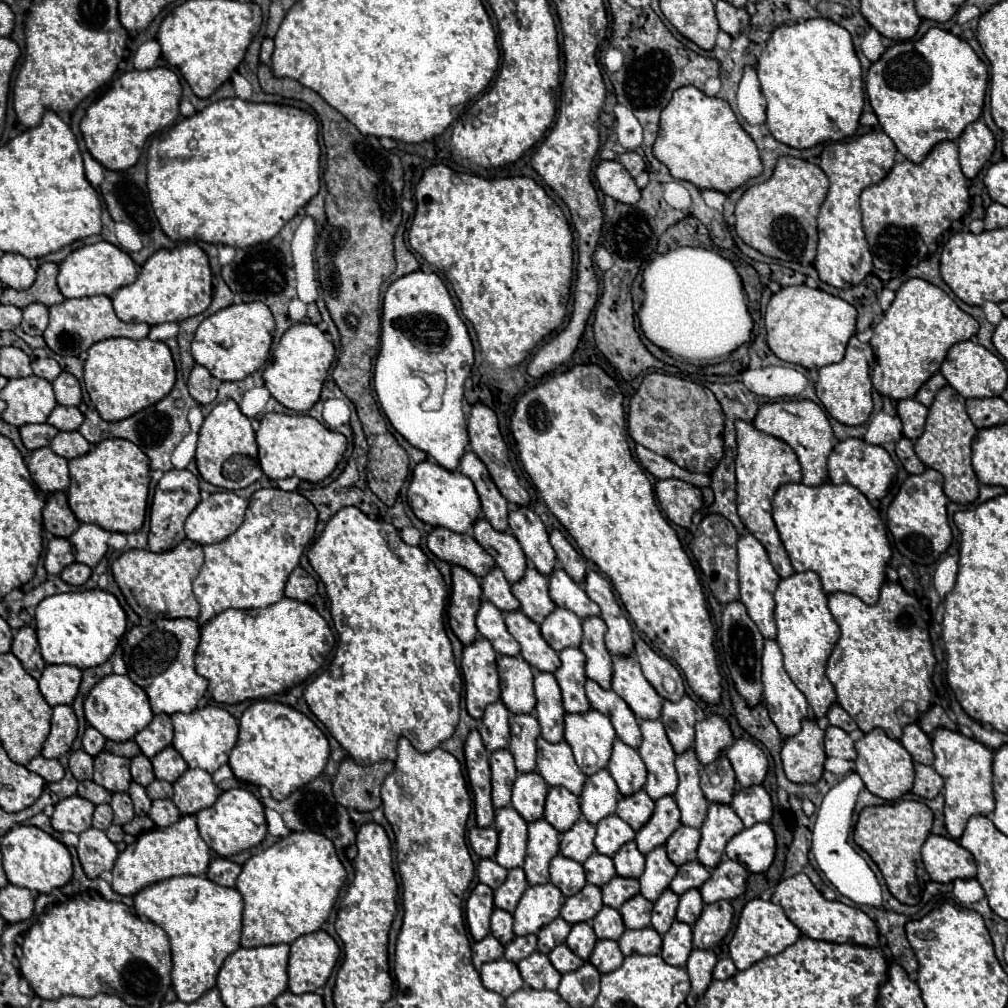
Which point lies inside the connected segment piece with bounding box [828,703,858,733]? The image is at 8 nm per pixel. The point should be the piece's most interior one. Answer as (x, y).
(837, 715)

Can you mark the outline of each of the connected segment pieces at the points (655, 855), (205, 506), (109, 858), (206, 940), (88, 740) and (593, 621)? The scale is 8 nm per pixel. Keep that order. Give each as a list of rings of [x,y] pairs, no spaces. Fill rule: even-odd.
[[[656,847],[654,851],[650,851],[646,855],[646,869],[644,873],[640,875],[640,893],[650,899],[650,901],[656,901],[662,891],[668,889],[670,881],[674,879],[676,875],[676,865],[668,859],[666,855],[666,849],[664,847]]]
[[[232,491],[212,493],[188,515],[186,537],[200,545],[218,543],[242,525],[246,507],[248,501]]]
[[[90,827],[80,833],[80,843],[76,849],[84,873],[90,879],[100,877],[102,871],[110,871],[118,857],[116,845],[106,837],[104,831],[98,831],[96,827]]]
[[[182,875],[152,883],[134,895],[134,909],[138,917],[150,919],[168,933],[172,987],[184,1003],[192,1003],[210,991],[224,959],[240,947],[242,895],[238,889],[222,887],[204,875]]]
[[[88,727],[88,729],[86,729],[86,735],[84,735],[84,739],[82,739],[82,747],[84,747],[84,751],[86,751],[88,755],[96,757],[96,755],[104,749],[104,743],[106,743],[106,737],[104,737],[100,731],[96,731],[94,727]]]
[[[588,617],[582,621],[584,639],[580,649],[586,655],[586,675],[596,681],[602,689],[610,689],[612,675],[612,655],[604,645],[606,623],[600,617]]]

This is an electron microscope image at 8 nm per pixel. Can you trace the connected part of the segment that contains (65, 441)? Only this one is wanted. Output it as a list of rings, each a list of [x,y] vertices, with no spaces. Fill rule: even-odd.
[[[60,431],[52,443],[50,449],[64,459],[74,459],[80,455],[86,455],[90,451],[90,443],[78,433],[78,431]]]

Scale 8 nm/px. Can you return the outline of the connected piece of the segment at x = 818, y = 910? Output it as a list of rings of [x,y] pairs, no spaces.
[[[804,873],[782,879],[776,885],[776,891],[770,901],[780,905],[784,909],[786,917],[806,937],[820,939],[820,941],[832,941],[832,943],[852,943],[852,945],[876,945],[878,943],[876,923],[862,909],[844,905],[840,901],[824,899],[822,893],[812,885],[812,881]]]

